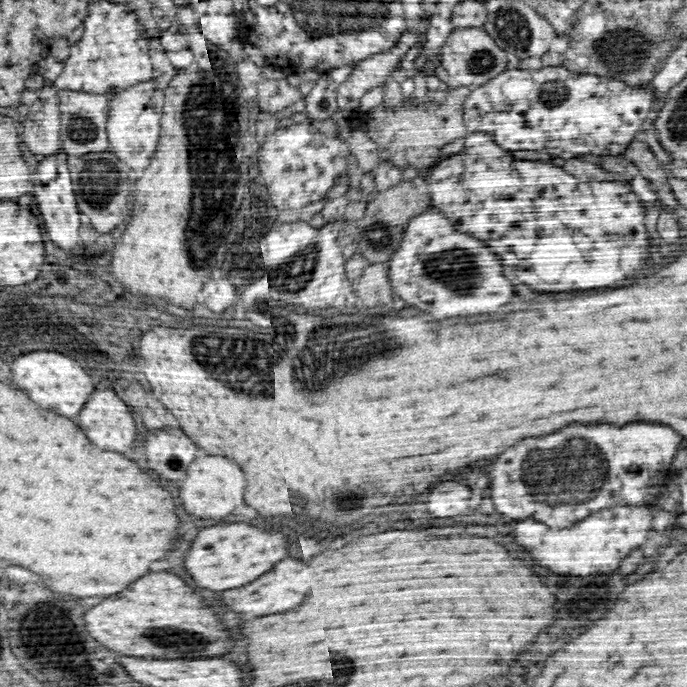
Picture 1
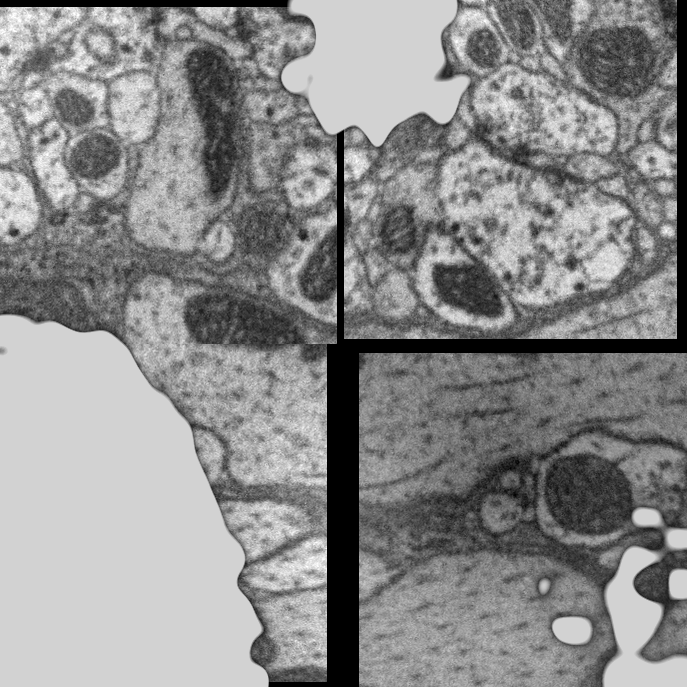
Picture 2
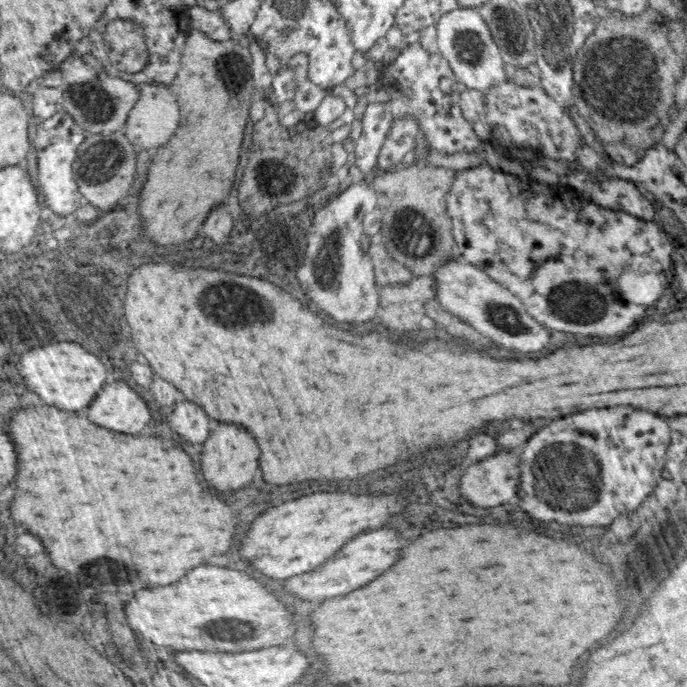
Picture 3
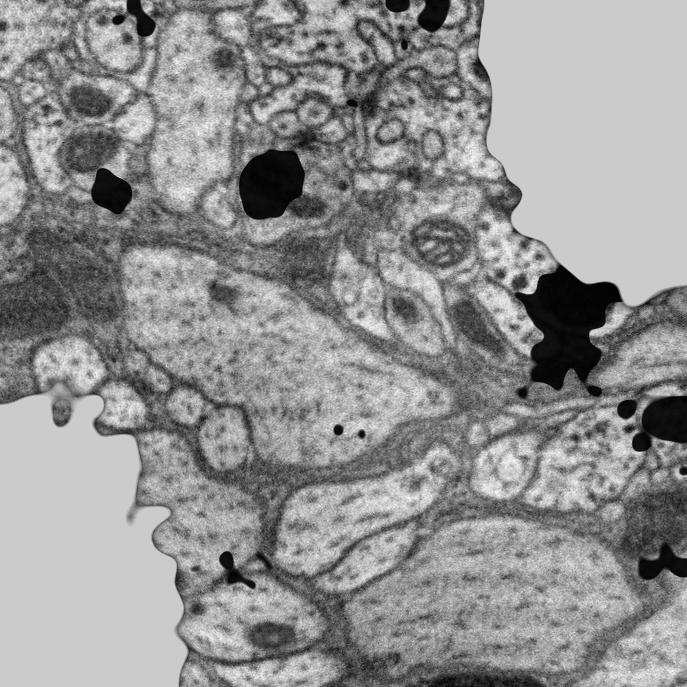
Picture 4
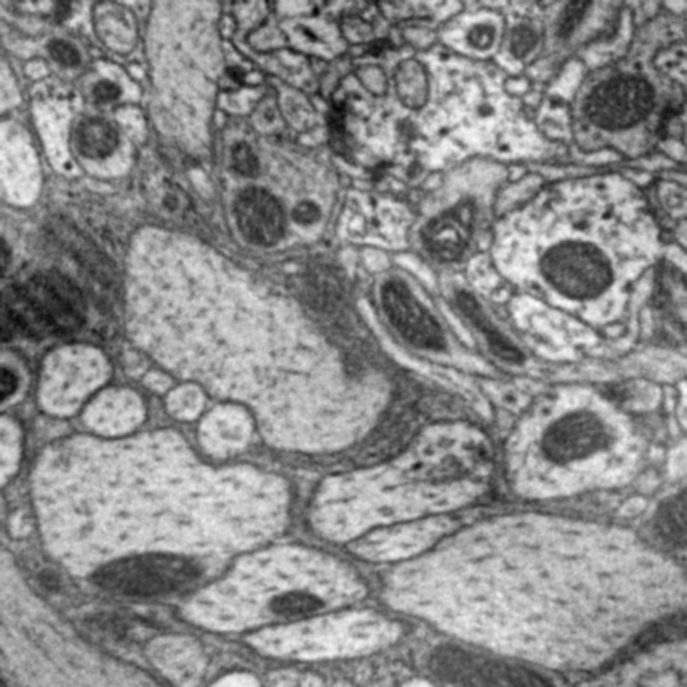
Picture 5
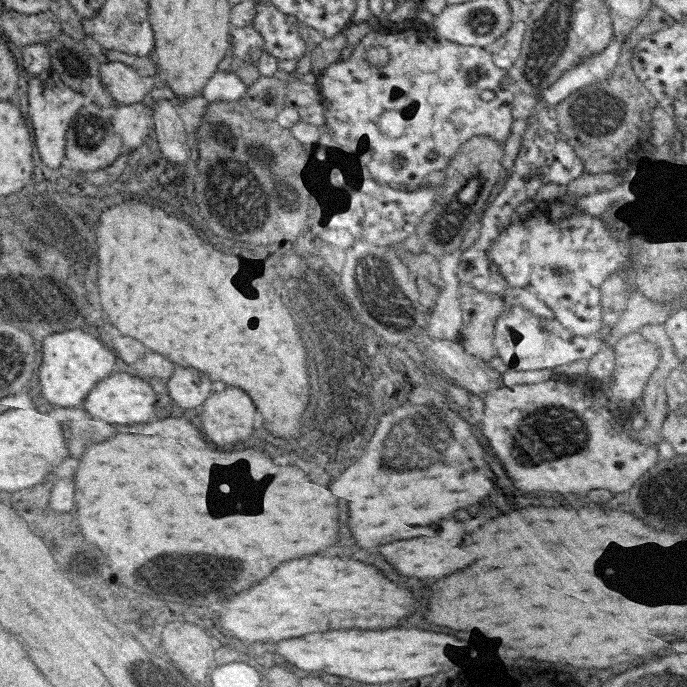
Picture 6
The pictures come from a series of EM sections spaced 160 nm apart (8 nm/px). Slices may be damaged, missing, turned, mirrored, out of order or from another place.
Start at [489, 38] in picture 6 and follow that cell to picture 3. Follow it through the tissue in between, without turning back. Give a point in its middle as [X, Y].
[464, 38]

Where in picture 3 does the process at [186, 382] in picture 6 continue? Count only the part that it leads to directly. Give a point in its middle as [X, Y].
[192, 425]

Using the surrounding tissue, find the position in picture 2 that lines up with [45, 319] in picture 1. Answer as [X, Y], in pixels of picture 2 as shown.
[32, 294]

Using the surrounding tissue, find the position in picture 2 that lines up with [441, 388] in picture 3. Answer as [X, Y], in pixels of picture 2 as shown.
[467, 399]

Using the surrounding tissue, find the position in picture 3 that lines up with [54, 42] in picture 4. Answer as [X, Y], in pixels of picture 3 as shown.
[74, 42]

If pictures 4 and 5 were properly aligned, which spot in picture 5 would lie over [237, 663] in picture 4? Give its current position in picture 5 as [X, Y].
[236, 633]

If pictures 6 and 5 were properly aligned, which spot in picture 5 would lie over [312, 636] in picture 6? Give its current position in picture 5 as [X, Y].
[311, 617]

